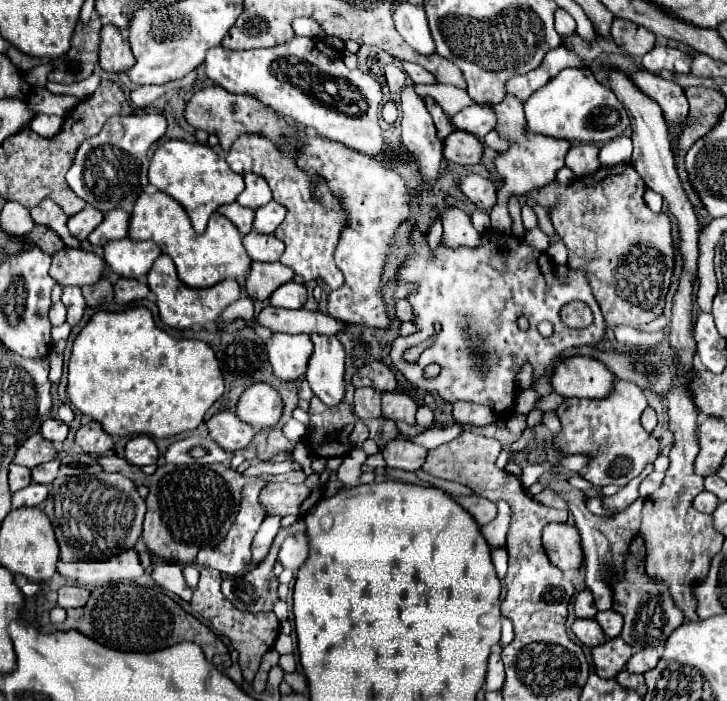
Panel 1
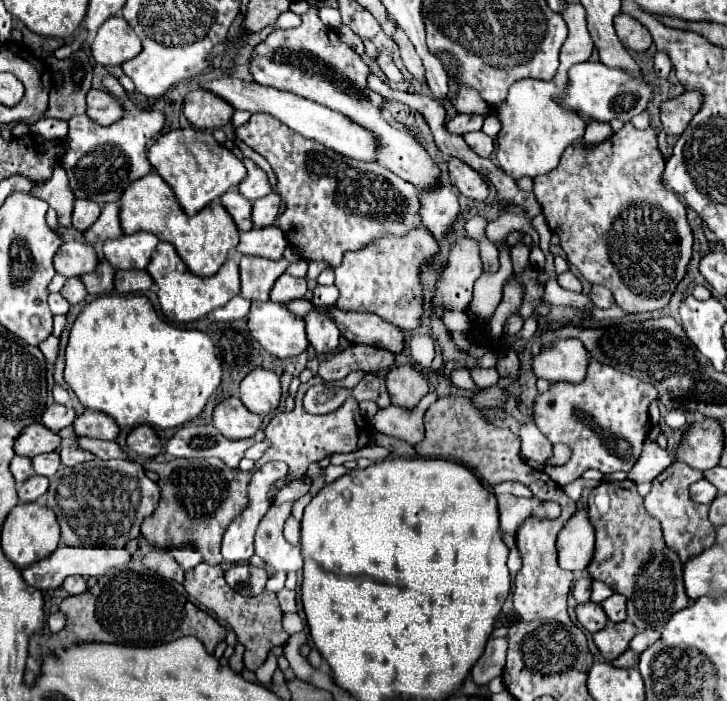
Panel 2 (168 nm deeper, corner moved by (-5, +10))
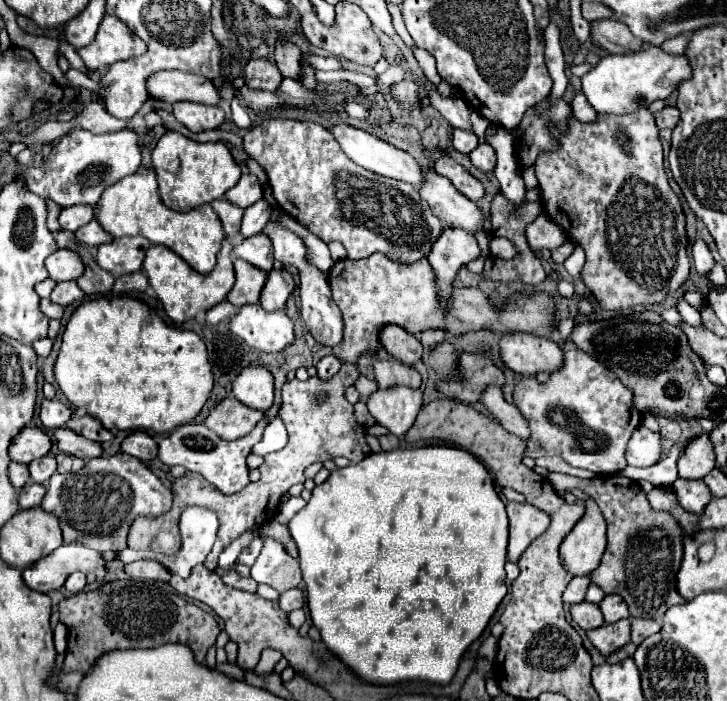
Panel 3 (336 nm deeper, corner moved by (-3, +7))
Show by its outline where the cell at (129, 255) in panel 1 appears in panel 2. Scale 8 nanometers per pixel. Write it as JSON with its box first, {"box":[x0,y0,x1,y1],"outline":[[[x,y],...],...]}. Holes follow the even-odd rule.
{"box":[104,231,160,269],"outline":[[[138,231],[104,243],[104,257],[116,269],[146,269],[160,239],[154,233]]]}

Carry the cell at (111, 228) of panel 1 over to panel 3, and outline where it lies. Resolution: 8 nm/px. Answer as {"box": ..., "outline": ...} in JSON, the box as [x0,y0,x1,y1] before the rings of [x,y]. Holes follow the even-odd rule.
{"box":[76,220,112,246],"outline":[[[92,220],[88,226],[82,226],[80,230],[76,230],[76,240],[86,246],[100,246],[100,244],[106,244],[112,240],[112,236],[108,232],[104,232],[104,228]]]}

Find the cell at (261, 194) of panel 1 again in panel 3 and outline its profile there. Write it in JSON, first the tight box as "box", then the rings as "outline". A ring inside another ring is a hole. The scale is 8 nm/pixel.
{"box":[226,174,262,208],"outline":[[[244,174],[238,180],[238,184],[226,192],[226,200],[230,200],[232,204],[236,204],[240,208],[248,208],[254,202],[258,202],[260,198],[262,198],[262,188],[254,174]]]}

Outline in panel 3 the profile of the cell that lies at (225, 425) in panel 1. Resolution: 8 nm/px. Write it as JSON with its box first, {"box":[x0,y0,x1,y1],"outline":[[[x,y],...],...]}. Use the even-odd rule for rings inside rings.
{"box":[204,396,264,440],"outline":[[[228,396],[210,410],[204,424],[220,438],[236,440],[238,436],[244,436],[246,432],[250,432],[256,426],[256,422],[262,418],[264,418],[264,412],[252,410],[240,404],[234,396]]]}

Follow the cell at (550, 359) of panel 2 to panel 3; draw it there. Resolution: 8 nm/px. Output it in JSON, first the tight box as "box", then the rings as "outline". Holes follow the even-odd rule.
{"box":[500,334,562,376],"outline":[[[504,334],[500,338],[500,358],[506,368],[522,376],[554,372],[562,366],[562,348],[534,334]]]}

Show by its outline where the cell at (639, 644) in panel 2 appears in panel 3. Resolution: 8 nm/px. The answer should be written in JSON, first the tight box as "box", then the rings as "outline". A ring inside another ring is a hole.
{"box":[632,618,660,644],"outline":[[[632,618],[632,642],[640,644],[644,638],[648,638],[650,634],[656,634],[660,630],[660,624],[656,620],[640,620],[640,618]]]}

